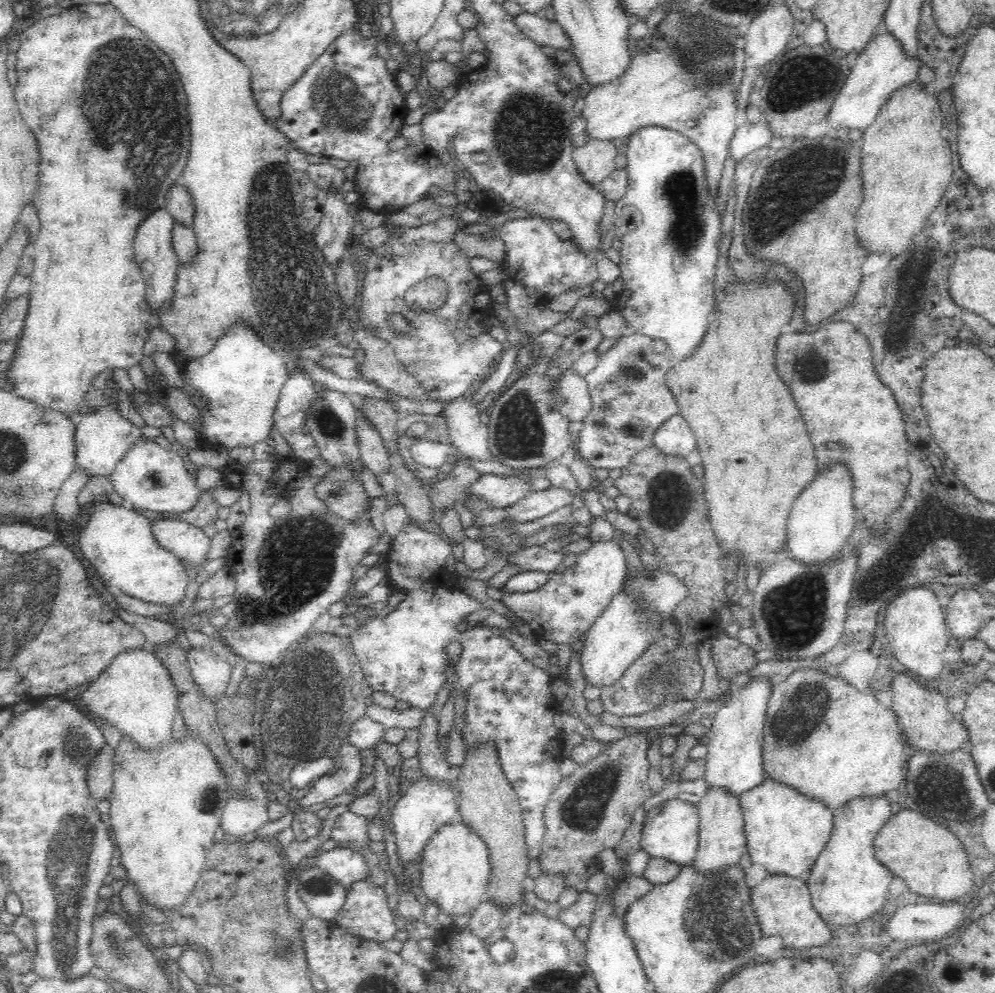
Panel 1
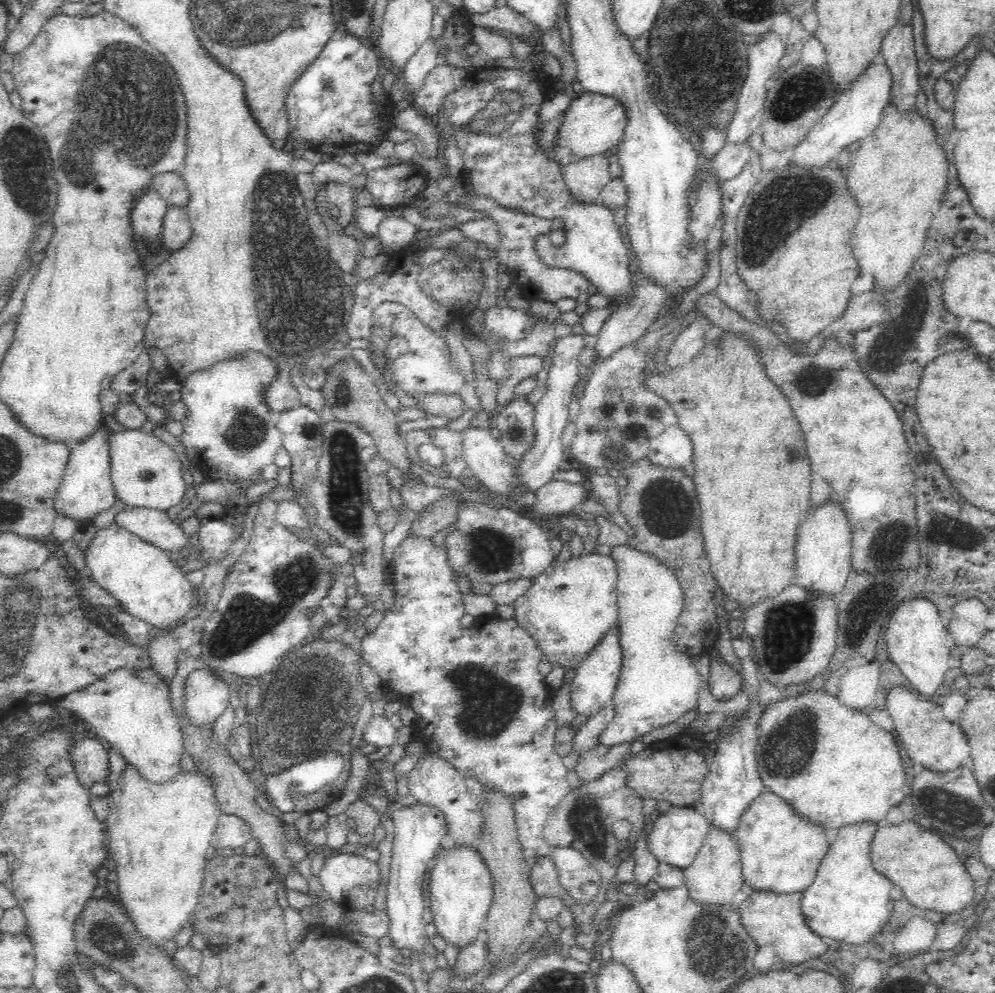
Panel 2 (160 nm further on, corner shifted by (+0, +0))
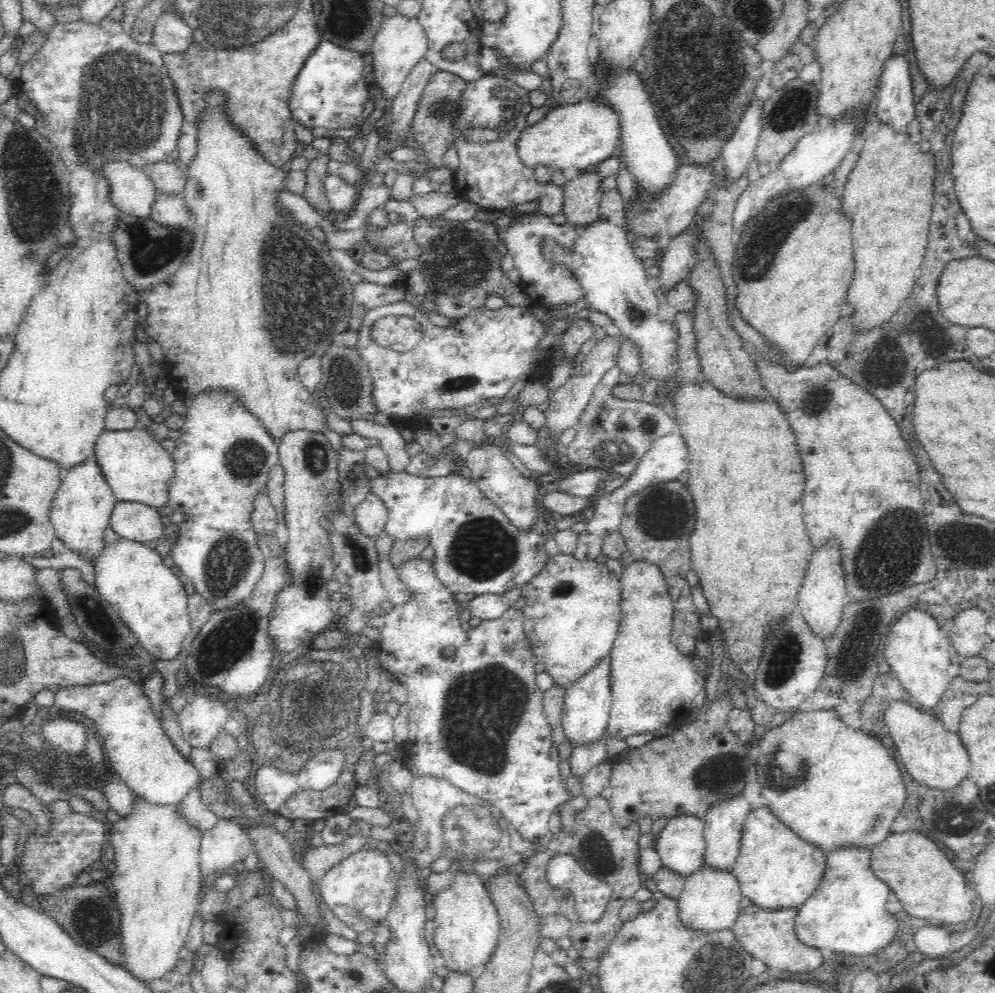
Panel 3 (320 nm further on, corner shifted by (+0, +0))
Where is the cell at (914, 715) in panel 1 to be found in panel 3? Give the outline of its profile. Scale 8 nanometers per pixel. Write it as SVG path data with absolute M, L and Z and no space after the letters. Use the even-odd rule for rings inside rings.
M892 700L886 708L882 722L886 724L887 732L894 742L908 774L918 786L922 782L926 782L928 786L934 786L934 788L948 788L953 787L952 784L958 784L960 780L964 780L968 776L970 756L968 756L968 749L965 744L962 744L958 732L950 732L940 719L924 712L910 700Z

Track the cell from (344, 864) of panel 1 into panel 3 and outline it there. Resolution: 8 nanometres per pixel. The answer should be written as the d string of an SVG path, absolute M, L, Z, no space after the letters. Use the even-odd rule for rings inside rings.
M362 849L351 856L343 858L342 862L331 866L320 879L320 894L328 908L336 918L352 928L358 935L365 930L374 930L378 925L385 923L389 904L395 895L397 876L386 855L378 849Z

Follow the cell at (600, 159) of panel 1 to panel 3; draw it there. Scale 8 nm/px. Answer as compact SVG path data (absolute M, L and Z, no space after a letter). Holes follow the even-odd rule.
M597 167L570 173L563 185L562 212L571 225L581 227L599 216L603 181Z

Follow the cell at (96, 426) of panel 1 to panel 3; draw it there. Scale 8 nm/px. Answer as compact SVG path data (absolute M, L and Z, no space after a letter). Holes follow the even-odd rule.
M86 457L64 471L63 479L55 492L49 515L56 537L60 537L66 547L84 551L88 557L94 558L104 546L102 540L105 528L109 525L117 501L96 457Z

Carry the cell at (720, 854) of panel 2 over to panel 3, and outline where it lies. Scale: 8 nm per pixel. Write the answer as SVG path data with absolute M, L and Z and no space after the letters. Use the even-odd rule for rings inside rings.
M703 863L685 877L682 892L678 897L678 913L680 913L680 919L688 927L694 927L694 929L713 931L714 929L732 928L740 910L742 897L740 883L733 869Z

